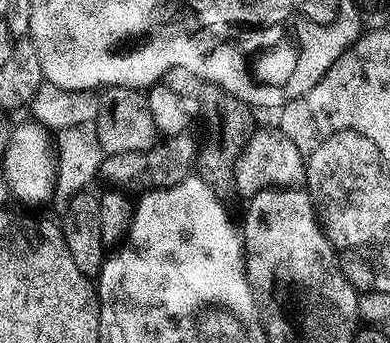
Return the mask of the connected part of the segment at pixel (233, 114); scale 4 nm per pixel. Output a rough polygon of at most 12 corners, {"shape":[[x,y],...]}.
{"shape":[[220,85],[198,94],[206,144],[196,171],[220,197],[256,130],[255,108]]}

